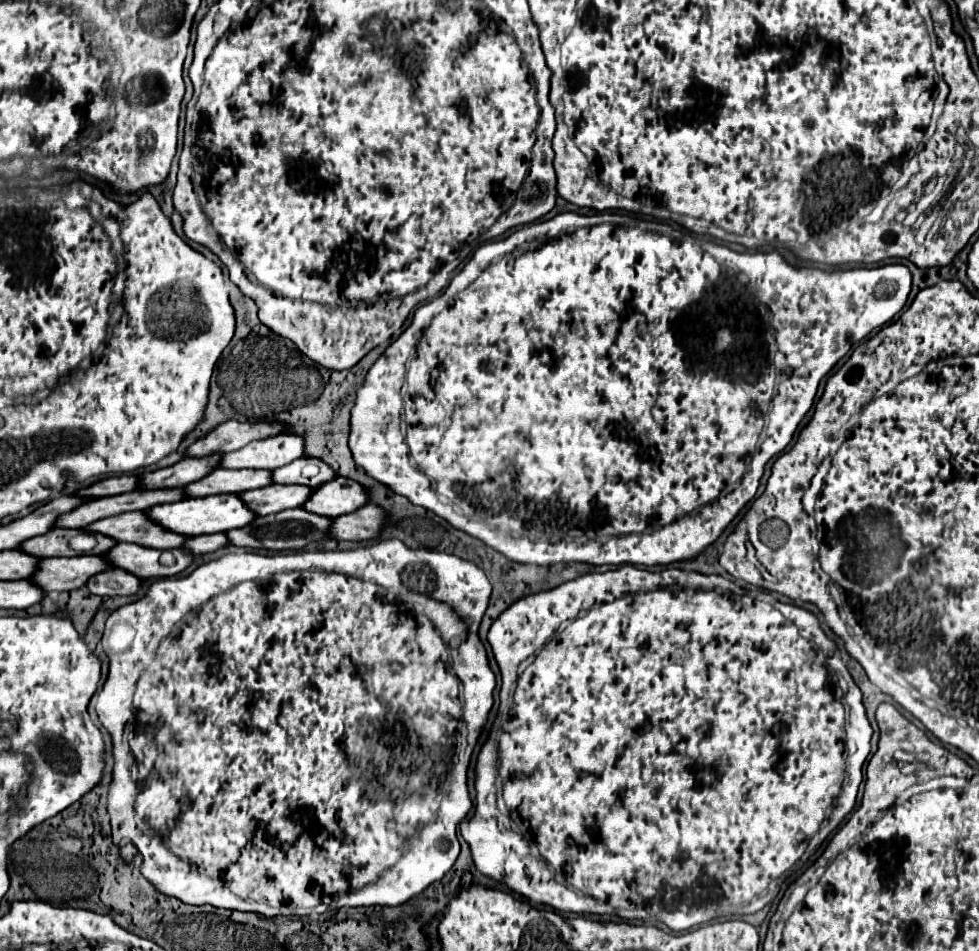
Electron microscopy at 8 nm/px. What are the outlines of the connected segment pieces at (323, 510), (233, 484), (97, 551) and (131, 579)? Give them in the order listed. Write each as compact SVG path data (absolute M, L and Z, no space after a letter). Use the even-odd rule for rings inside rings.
M337 477L331 483L323 483L317 487L317 495L305 503L307 511L313 511L317 515L329 515L339 517L349 511L357 511L357 507L363 507L369 503L369 491L347 477Z
M217 469L211 471L205 479L199 479L197 483L187 485L189 497L201 497L201 495L217 495L217 493L243 493L249 489L259 489L269 483L273 483L273 473L267 469L257 471L229 471L229 469Z
M97 533L97 545L89 551L89 555L105 555L109 553L113 547L117 545L117 541L113 537L107 537L103 533Z
M125 569L103 571L89 579L89 591L101 597L115 597L115 595L135 595L141 589L141 579L137 575L129 575Z

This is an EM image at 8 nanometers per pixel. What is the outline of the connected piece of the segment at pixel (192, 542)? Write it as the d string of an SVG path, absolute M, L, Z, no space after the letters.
M217 533L217 535L199 535L189 539L189 543L185 543L185 549L201 555L201 553L213 553L221 547L227 547L229 539L225 533Z

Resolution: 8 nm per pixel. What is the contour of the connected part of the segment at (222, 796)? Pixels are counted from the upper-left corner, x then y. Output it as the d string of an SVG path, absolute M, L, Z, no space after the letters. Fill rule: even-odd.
M389 539L351 551L297 551L275 555L261 555L249 551L229 553L221 559L199 565L193 573L185 577L155 581L145 597L119 607L107 619L107 629L119 621L135 627L135 639L131 649L123 653L107 653L109 675L97 697L99 721L113 739L115 763L113 779L107 793L107 811L111 815L113 843L133 843L143 857L141 873L149 881L153 881L161 893L177 897L179 901L189 905L213 905L221 909L253 911L265 917L302 917L315 909L317 913L322 914L339 907L407 903L425 887L439 881L453 867L459 855L457 825L461 823L461 819L467 817L471 809L471 799L467 793L469 755L477 743L481 727L487 721L495 689L495 675L489 669L487 652L478 634L481 617L489 603L489 595L491 585L483 569L479 569L473 561L465 561L461 557L439 551L409 549L399 539ZM425 591L431 591L428 593L431 597L443 599L447 605L451 605L467 623L467 637L451 653L453 671L447 669L451 649L443 643L433 623L423 613L421 603L425 599L423 595L426 594L420 593ZM397 641L405 641L405 647L409 649L397 649ZM421 715L423 721L419 721L417 731L415 719ZM397 785L401 785L399 795Z

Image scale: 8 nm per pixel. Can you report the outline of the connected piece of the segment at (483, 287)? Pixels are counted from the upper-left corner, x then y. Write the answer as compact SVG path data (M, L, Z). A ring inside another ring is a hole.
M564 212L549 221L525 225L503 241L485 243L439 297L415 311L411 325L369 369L365 385L357 393L357 401L351 411L349 447L353 459L373 479L389 485L399 495L407 495L415 505L437 513L455 529L481 539L511 561L533 565L577 561L591 565L633 563L651 567L693 559L711 545L735 515L755 497L765 463L789 445L797 425L813 405L819 381L843 355L849 353L854 344L864 340L877 327L889 323L903 309L911 291L911 271L899 263L827 273L821 269L791 267L775 251L749 253L747 277L743 267L739 267L741 253L731 253L731 249L719 247L721 245L699 241L691 233L675 231L663 223L639 221L606 212L593 215ZM727 259L735 259L735 269ZM721 315L727 317L727 321L719 321ZM777 352L783 353L787 359L787 367L781 371L779 383L773 363ZM709 355L713 355L713 367L705 367L705 359L709 359ZM401 375L405 375L407 381L405 397L401 395ZM399 409L403 409L407 421L405 435L401 429ZM461 501L471 507L471 515L465 513Z

